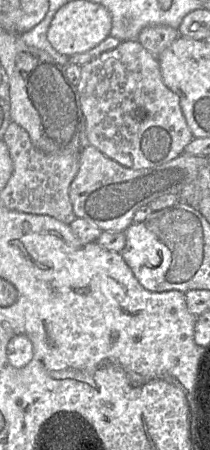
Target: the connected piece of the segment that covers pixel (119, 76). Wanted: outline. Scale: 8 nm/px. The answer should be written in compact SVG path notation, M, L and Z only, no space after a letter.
M138 40L122 41L114 49L82 65L77 89L90 145L122 166L139 170L169 162L181 155L194 138L182 112L179 96L163 82L157 57Z

